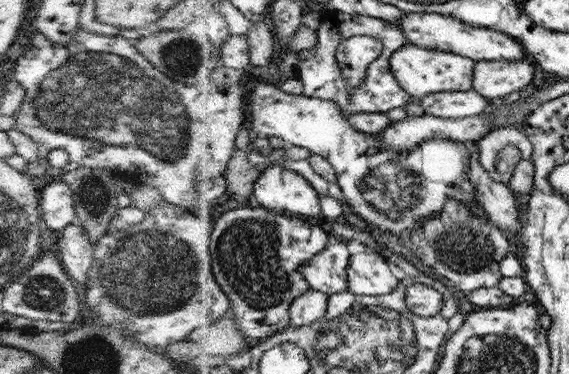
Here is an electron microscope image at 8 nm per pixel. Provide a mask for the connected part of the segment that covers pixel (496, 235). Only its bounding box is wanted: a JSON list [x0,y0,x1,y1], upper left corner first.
[400,200,510,294]

